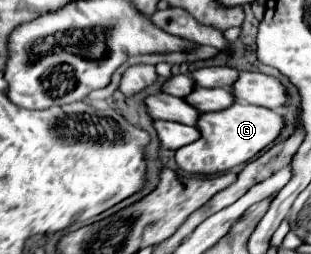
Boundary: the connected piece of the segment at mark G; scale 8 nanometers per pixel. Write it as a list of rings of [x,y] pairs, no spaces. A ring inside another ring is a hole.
[[[235,103],[229,109],[217,113],[203,113],[197,123],[201,139],[175,151],[175,161],[179,169],[195,175],[213,175],[229,171],[237,165],[251,161],[259,151],[271,145],[285,127],[285,117],[273,109],[257,105]]]

